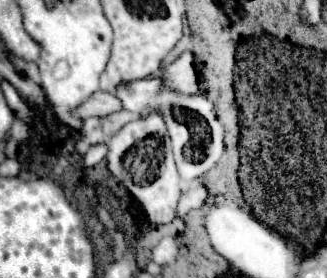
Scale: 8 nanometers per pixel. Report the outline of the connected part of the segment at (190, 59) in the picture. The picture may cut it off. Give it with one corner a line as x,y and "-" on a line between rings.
183,51
175,61
171,61
169,65
179,65
179,81
173,73
165,73
163,81
171,91
179,91
179,93
191,93
191,95
199,95
199,81
201,81
201,69
199,63
195,59
195,55
191,51

